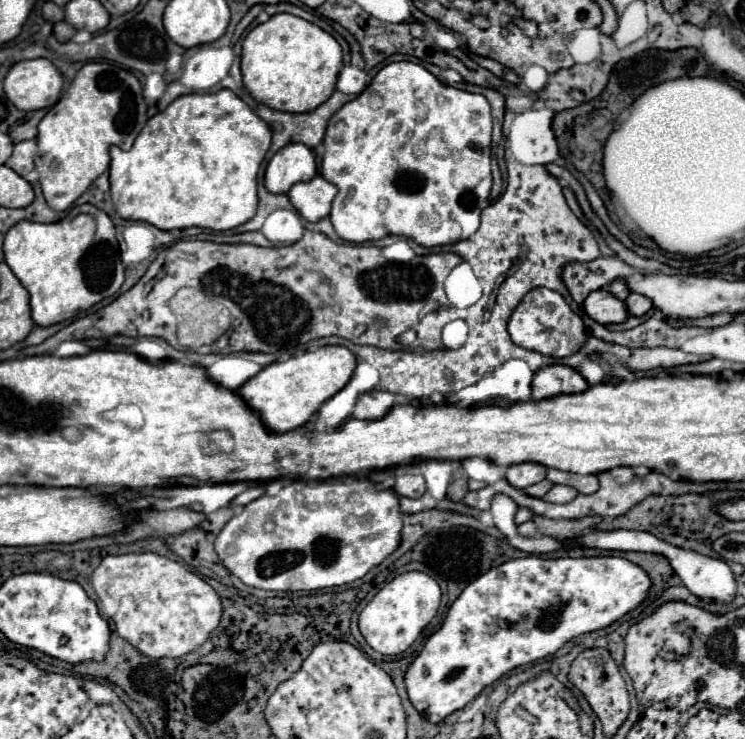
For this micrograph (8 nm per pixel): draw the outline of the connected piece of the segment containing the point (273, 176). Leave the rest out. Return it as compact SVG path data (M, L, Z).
M285 145L267 165L265 187L271 193L287 193L295 183L317 175L315 155L307 145Z

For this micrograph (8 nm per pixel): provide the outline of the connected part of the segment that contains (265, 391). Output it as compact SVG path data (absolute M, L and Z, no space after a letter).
M327 345L315 351L305 351L299 357L291 357L287 361L277 361L263 367L255 377L251 377L237 393L243 397L247 407L259 415L267 431L271 433L287 433L293 431L313 413L317 413L317 405L325 401L325 397L333 397L337 389L343 389L353 375L353 365L357 363L355 355L341 345Z

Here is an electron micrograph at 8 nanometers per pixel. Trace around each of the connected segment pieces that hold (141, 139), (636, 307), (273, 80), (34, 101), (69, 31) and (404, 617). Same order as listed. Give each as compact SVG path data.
M233 91L191 93L177 97L163 113L147 121L129 151L111 147L111 199L119 217L129 221L145 221L157 229L203 227L229 231L249 221L257 211L257 171L271 145L271 129L259 119L247 103Z
M631 293L631 295L625 299L625 307L627 307L627 313L629 313L629 315L641 317L641 315L645 315L647 311L651 311L653 303L651 303L647 297L639 295L639 293Z
M277 13L267 23L251 29L242 43L241 73L249 95L277 111L307 113L325 103L335 91L341 69L341 45L321 27Z
M49 59L15 63L5 77L5 95L21 111L53 107L63 89L63 77Z
M59 21L59 23L55 23L53 25L53 35L57 37L57 41L61 41L61 43L67 43L73 35L75 35L75 31L77 29L73 29L69 23L65 23L65 21Z
M409 571L387 583L359 615L359 629L365 641L383 655L399 655L407 651L419 633L435 617L441 603L441 589L433 577L421 571Z

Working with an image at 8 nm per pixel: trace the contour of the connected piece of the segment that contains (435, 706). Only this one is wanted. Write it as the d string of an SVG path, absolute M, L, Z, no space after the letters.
M531 555L523 559L511 559L477 577L449 607L445 623L427 639L423 651L415 657L405 675L409 699L421 715L429 713L431 723L439 723L453 711L463 709L483 691L483 687L491 685L507 671L547 657L583 633L609 627L623 615L643 605L647 595L649 575L639 565L623 557L545 559Z

